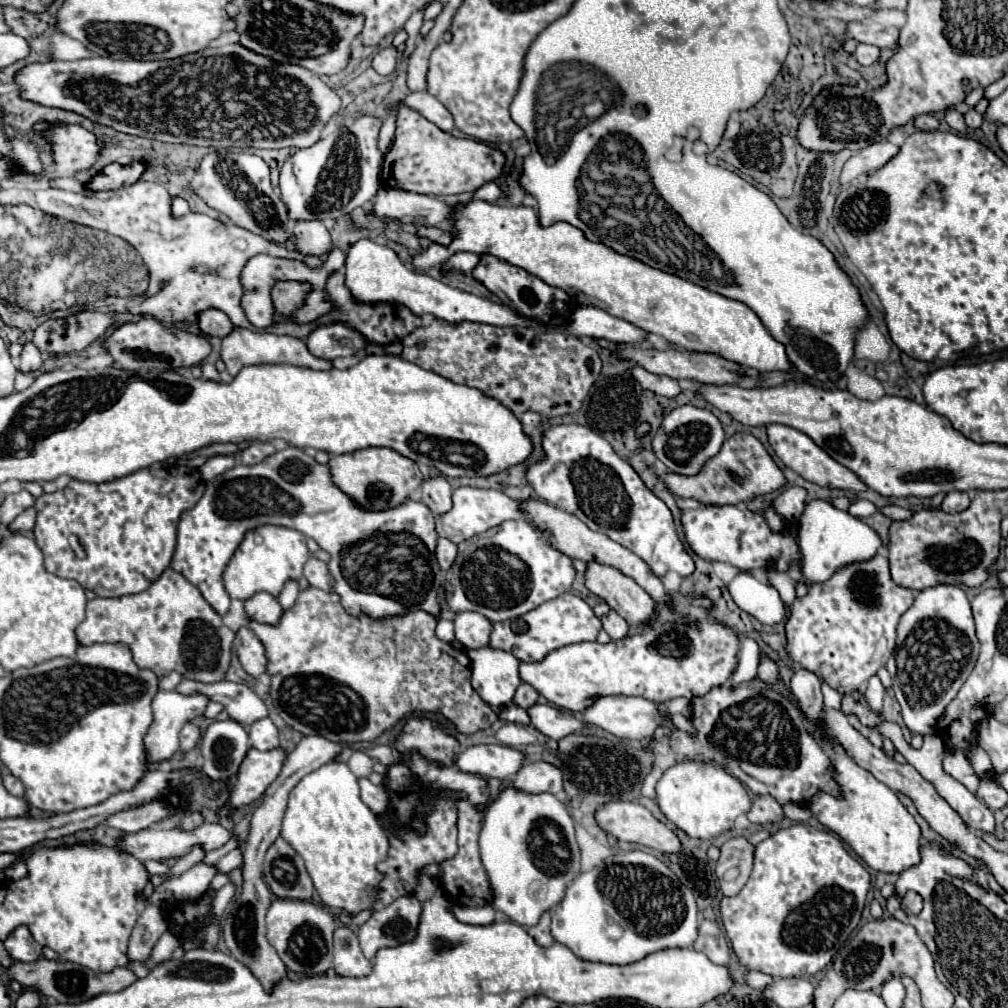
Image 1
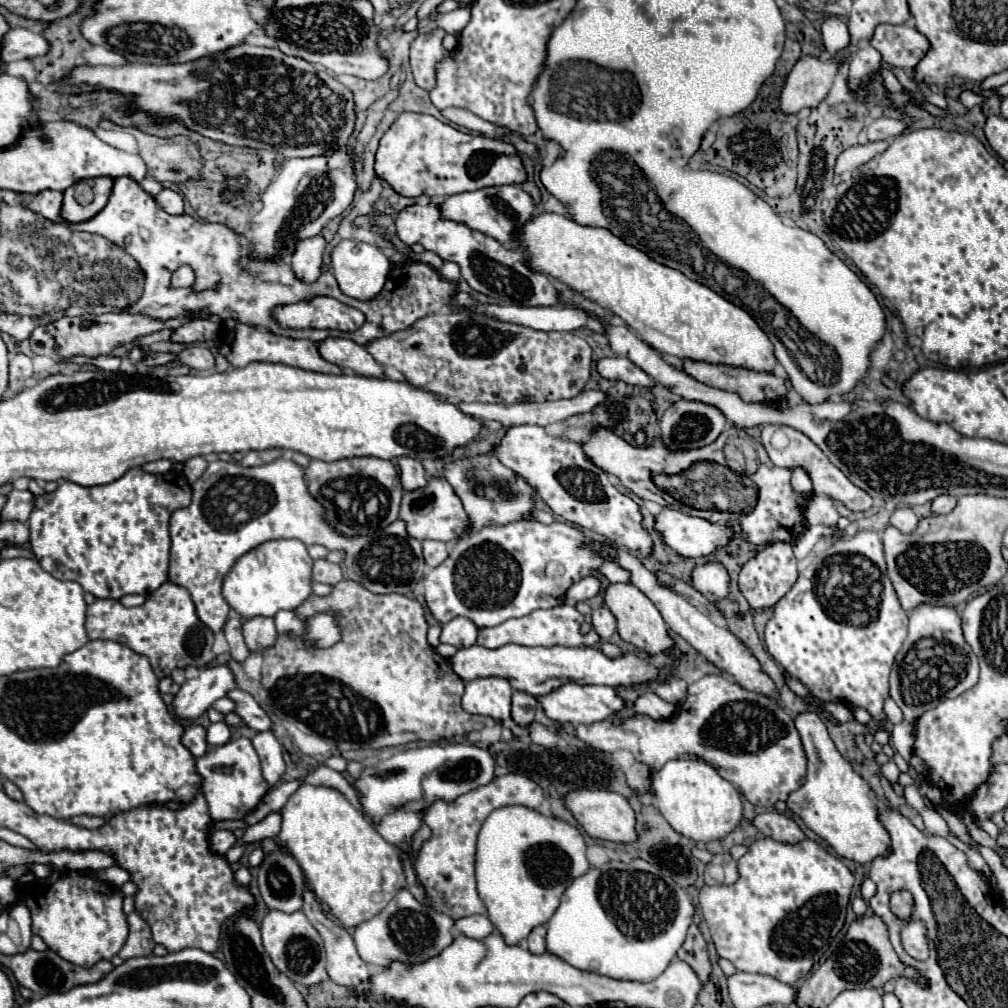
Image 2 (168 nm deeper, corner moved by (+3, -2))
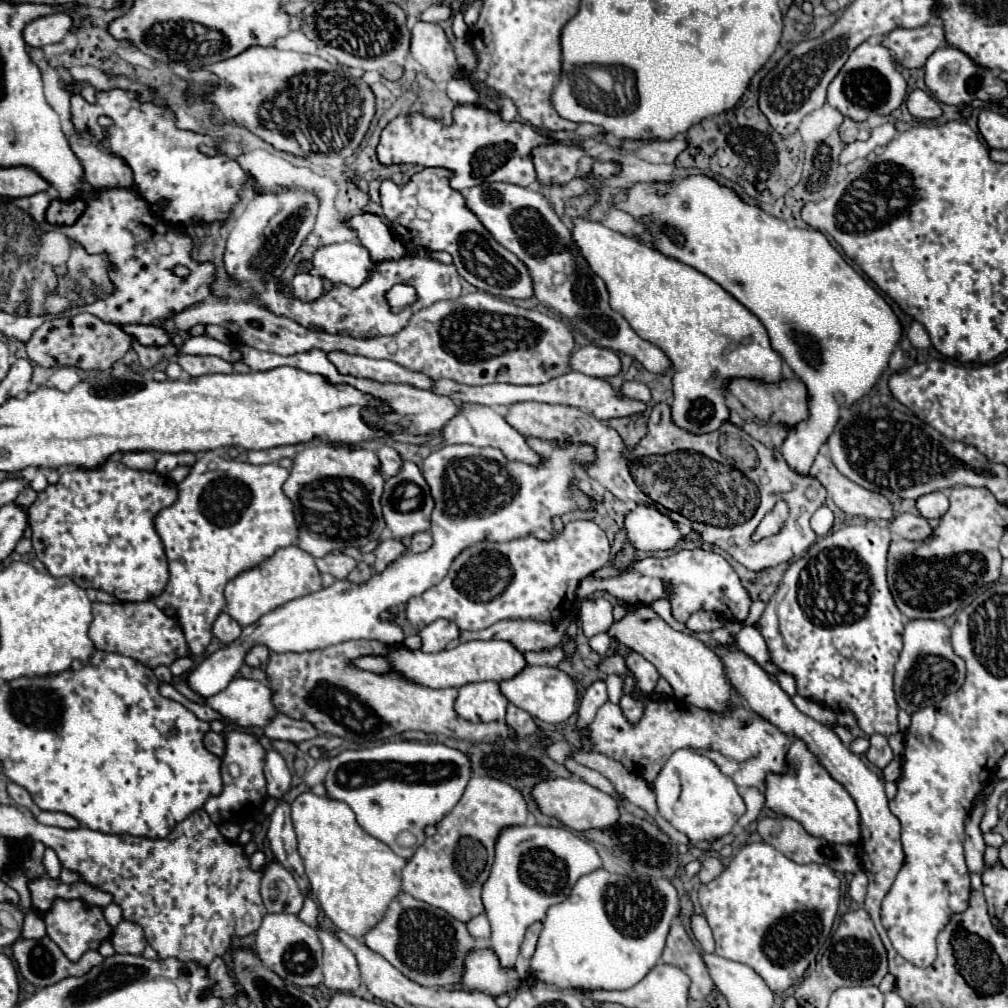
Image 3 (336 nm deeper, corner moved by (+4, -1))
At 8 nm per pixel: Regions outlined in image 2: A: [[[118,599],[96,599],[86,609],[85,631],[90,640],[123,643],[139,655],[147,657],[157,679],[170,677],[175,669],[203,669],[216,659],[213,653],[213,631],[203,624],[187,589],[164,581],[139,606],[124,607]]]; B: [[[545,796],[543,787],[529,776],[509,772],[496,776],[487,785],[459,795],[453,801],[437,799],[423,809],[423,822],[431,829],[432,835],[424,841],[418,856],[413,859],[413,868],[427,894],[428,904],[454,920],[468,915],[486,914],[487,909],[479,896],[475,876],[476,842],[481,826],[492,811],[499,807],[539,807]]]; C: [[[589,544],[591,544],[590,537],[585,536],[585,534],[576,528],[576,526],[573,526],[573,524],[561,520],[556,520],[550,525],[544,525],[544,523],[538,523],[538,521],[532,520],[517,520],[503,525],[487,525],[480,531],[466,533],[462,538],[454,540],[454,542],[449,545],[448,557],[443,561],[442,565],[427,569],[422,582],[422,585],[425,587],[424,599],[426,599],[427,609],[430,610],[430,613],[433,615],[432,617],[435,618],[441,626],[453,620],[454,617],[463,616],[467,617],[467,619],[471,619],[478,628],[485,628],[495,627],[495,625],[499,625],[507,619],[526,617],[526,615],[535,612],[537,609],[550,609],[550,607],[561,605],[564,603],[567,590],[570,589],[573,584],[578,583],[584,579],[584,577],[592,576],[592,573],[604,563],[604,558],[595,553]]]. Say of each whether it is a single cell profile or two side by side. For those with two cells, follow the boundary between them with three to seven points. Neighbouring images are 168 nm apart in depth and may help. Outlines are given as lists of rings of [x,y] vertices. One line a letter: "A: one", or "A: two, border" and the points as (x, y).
A: one
B: one
C: one

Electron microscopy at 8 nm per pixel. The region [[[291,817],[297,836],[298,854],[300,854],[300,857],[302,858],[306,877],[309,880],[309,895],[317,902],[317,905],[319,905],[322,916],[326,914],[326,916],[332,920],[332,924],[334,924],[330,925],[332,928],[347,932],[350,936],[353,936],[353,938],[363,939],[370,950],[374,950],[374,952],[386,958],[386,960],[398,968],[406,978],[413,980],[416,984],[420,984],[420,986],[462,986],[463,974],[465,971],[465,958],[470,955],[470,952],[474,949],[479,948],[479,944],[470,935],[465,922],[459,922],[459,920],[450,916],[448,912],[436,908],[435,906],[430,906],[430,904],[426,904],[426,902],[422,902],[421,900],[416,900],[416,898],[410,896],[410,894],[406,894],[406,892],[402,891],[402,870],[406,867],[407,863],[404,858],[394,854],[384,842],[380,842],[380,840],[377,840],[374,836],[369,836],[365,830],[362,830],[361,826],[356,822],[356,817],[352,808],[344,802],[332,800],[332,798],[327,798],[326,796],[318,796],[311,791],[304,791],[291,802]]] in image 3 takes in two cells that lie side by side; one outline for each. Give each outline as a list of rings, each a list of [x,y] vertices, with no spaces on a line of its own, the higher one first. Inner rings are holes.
[[[304,791],[291,802],[291,817],[297,836],[297,850],[309,880],[309,895],[317,902],[321,914],[332,920],[332,928],[363,939],[389,910],[389,905],[402,891],[402,870],[407,861],[394,854],[384,842],[369,836],[356,822],[352,808],[344,802]]]
[[[403,891],[391,902],[384,919],[363,936],[363,941],[406,978],[426,987],[462,986],[465,958],[479,948],[465,922],[459,922],[448,912],[416,900]]]

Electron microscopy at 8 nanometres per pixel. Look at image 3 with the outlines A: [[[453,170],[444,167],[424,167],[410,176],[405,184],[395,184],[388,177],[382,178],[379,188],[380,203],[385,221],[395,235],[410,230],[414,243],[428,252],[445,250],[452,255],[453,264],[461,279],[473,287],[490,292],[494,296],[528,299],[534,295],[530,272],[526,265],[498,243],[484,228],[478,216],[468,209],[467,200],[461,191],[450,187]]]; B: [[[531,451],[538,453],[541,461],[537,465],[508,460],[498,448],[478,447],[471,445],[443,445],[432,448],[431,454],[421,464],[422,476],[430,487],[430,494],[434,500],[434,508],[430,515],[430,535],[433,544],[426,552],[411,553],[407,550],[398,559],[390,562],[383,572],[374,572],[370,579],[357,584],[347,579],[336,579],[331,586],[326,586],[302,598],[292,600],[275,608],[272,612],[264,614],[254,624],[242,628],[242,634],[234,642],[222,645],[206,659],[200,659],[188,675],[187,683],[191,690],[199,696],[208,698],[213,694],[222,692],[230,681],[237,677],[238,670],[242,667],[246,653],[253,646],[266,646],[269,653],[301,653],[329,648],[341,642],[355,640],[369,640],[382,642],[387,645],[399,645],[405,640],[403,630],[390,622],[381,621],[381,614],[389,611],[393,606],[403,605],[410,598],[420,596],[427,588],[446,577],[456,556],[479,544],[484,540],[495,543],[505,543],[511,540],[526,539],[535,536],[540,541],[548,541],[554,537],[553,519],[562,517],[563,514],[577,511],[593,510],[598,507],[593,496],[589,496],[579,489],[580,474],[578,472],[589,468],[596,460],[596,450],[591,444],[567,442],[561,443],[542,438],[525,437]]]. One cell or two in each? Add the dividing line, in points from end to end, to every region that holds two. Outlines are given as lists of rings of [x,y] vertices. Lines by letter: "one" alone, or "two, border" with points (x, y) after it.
A: one
B: one

